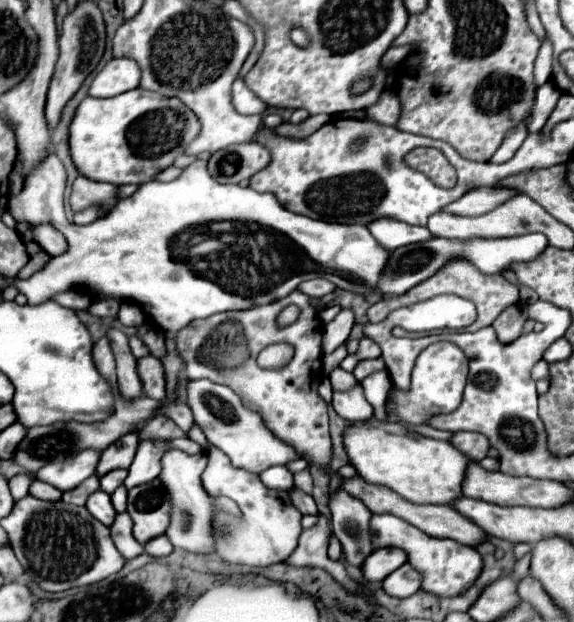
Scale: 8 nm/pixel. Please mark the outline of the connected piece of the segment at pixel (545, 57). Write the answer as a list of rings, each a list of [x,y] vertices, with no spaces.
[[[545,37],[534,64],[534,81],[537,87],[550,79],[552,68],[552,42]]]

